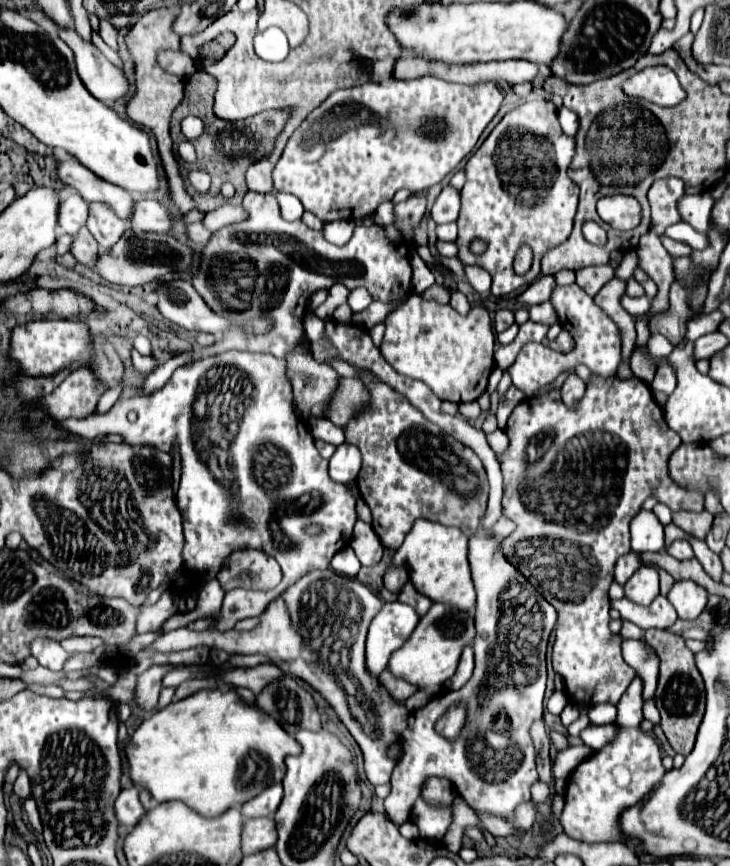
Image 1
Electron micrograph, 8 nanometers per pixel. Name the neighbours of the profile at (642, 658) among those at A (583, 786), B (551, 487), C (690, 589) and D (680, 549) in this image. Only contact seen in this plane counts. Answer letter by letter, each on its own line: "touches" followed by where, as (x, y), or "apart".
A: touches (642, 686)
B: touches (625, 660)
C: apart
D: apart

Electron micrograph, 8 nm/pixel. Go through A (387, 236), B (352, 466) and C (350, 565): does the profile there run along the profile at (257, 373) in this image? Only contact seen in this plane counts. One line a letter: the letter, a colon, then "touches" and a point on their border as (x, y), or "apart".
A: touches (267, 352)
B: touches (331, 477)
C: touches (336, 553)

